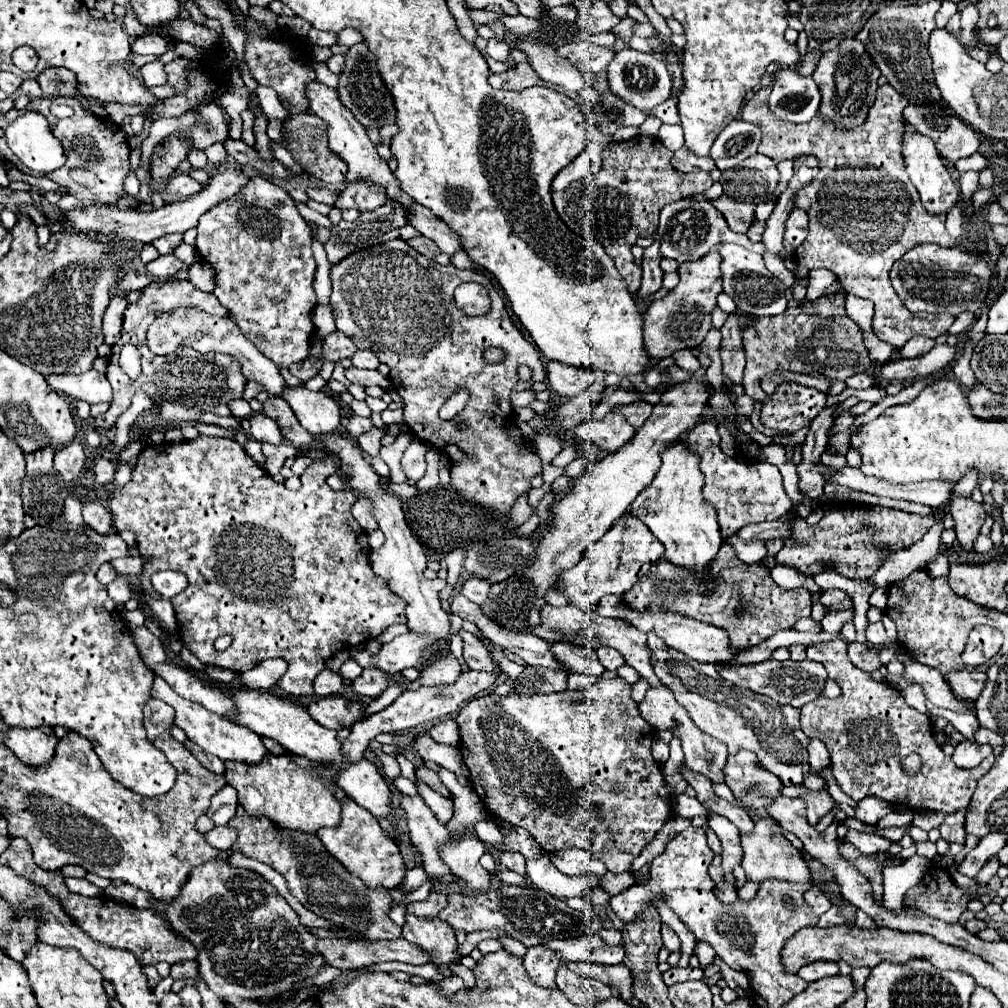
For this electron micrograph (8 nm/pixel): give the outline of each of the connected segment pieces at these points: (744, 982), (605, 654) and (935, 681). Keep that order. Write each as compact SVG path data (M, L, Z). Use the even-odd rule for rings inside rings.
M724 963L724 969L720 969L720 971L722 971L722 975L724 975L728 987L732 987L732 989L738 993L738 997L750 997L750 995L752 995L750 985L748 985L748 979L746 979L744 973L732 971L726 963Z
M598 649L598 659L608 671L616 671L618 667L624 665L624 657L612 649Z
M906 663L902 675L888 675L886 681L894 687L918 683L930 703L958 711L958 713L972 713L974 711L974 709L966 709L966 703L962 699L954 697L948 683L940 675L940 671L936 671L932 667L926 667L926 665L920 665L920 663L914 663L914 665Z

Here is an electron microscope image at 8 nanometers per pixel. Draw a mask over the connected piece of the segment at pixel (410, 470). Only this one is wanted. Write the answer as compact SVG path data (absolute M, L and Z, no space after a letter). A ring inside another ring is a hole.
M412 439L412 443L406 447L404 457L402 457L402 469L408 475L410 483L416 483L424 477L426 451L428 451L428 445L420 443L420 439Z

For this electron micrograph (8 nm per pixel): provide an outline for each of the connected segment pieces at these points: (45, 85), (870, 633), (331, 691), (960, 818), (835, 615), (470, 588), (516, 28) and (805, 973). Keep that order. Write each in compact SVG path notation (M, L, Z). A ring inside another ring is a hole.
M50 67L38 75L38 85L44 97L80 97L76 89L76 75L64 67Z
M882 621L868 623L868 627L866 627L866 641L872 643L872 645L880 645L884 639L886 639L886 631L884 631Z
M324 669L324 671L314 679L314 693L316 693L318 697L336 695L340 687L342 687L342 677L340 677L338 673L332 673L330 669Z
M958 811L952 815L946 815L946 819L940 825L940 833L942 839L946 839L948 843L964 843L966 839L966 831L964 831L964 815L966 811Z
M828 611L826 617L824 617L824 627L822 631L826 633L832 633L832 635L838 635L842 625L852 621L854 619L854 611Z
M478 577L468 579L468 581L462 585L462 589L460 589L460 593L462 593L464 597L468 597L470 601L474 601L476 605L482 605L482 603L484 603L488 591L490 591L490 583L484 581L484 579L478 579Z
M516 15L516 17L504 17L502 19L504 25L508 27L508 31L512 31L516 37L524 37L524 35L536 35L540 31L540 21L538 19L530 19L524 15Z
M810 963L808 967L802 967L798 971L798 975L806 981L812 983L816 979L824 979L824 977L834 977L838 975L838 965L836 963Z

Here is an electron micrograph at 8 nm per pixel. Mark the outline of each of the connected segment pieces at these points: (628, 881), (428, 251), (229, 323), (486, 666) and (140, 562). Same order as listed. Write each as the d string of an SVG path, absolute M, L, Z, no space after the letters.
M606 871L602 877L600 877L600 887L608 893L608 895L616 895L616 893L622 893L626 891L634 881L634 875L628 871L628 873L610 873Z
M418 235L418 237L406 239L406 241L408 241L408 245L410 245L412 249L416 249L420 255L424 255L424 257L428 257L428 259L432 259L432 261L440 263L440 265L448 265L448 263L450 263L450 257L448 257L448 255L444 255L444 253L440 253L440 251L438 251L438 247L436 247L430 239L426 239L426 237Z
M178 307L176 311L168 311L168 313L162 313L160 317L156 317L156 321L148 329L150 351L156 353L156 355L170 355L180 345L188 345L188 347L192 347L194 351L200 351L200 353L214 351L214 353L228 353L228 355L236 357L242 363L242 373L248 379L262 383L270 395L280 397L282 391L286 389L286 381L282 379L278 367L268 357L264 357L254 347L252 341L248 341L242 335L238 325L230 317L208 315L206 311L196 311L196 307Z
M458 629L458 635L464 641L464 663L470 669L496 671L496 663L492 661L492 655L484 649L484 645L478 641L476 635L472 635L472 633L464 631L464 629Z
M122 557L122 559L114 559L112 565L114 565L116 573L136 577L136 575L142 573L146 561L148 561L148 559L144 559L144 557Z

